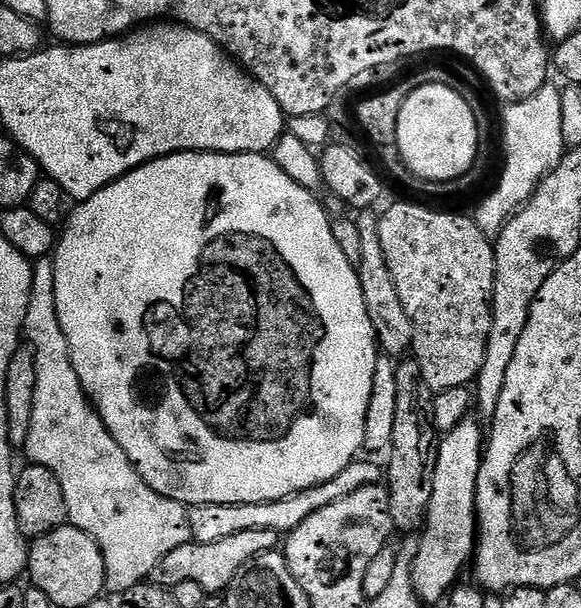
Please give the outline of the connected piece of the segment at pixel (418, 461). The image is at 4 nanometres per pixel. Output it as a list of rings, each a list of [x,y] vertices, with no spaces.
[[[402,358],[396,364],[396,370],[395,425],[387,450],[389,516],[392,517],[394,528],[398,532],[401,530],[413,533],[413,530],[416,532],[425,522],[425,512],[428,511],[431,501],[431,489],[435,485],[435,461],[439,442],[439,432],[433,420],[435,393],[423,381],[423,373],[416,359]]]

